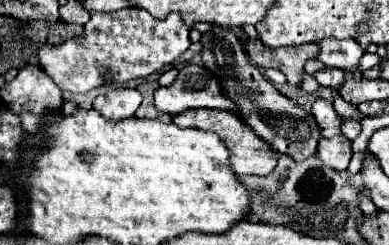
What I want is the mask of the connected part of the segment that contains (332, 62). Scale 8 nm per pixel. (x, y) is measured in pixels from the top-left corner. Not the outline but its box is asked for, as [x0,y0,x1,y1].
[320,39,364,77]

